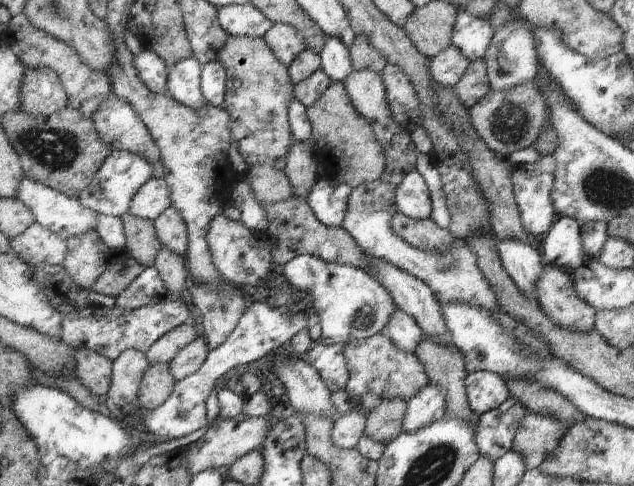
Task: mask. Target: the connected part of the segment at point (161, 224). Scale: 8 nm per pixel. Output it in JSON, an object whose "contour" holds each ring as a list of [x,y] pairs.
{"contour":[[[171,206],[154,220],[154,229],[163,247],[185,258],[188,247],[188,232],[181,213]]]}

